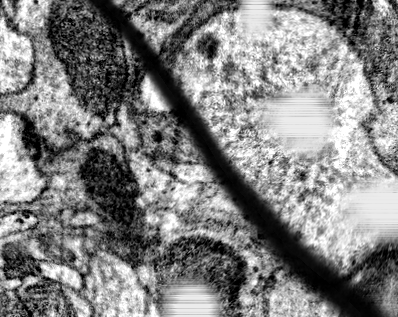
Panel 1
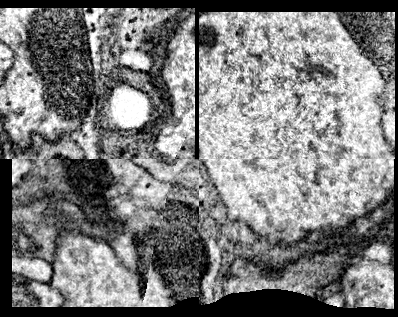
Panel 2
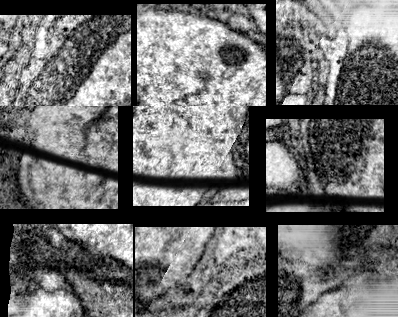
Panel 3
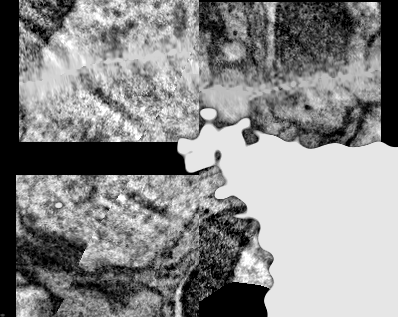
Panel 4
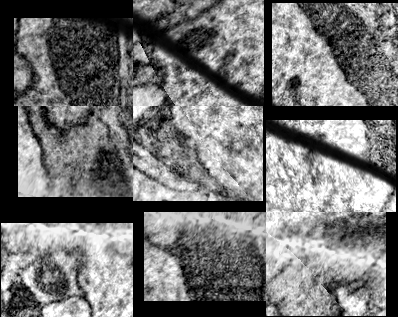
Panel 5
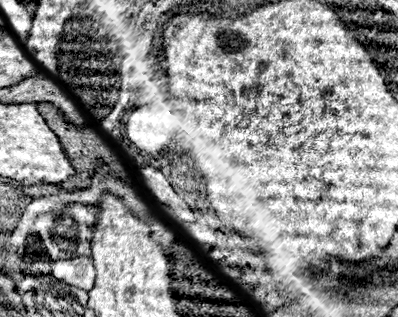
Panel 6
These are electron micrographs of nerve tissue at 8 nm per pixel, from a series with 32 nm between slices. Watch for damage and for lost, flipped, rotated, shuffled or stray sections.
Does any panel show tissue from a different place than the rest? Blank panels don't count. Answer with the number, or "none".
none

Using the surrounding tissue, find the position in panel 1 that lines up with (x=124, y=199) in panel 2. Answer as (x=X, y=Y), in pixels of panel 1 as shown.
(x=149, y=209)

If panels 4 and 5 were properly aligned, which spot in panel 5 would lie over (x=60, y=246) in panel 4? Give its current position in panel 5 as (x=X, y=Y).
(x=334, y=235)

